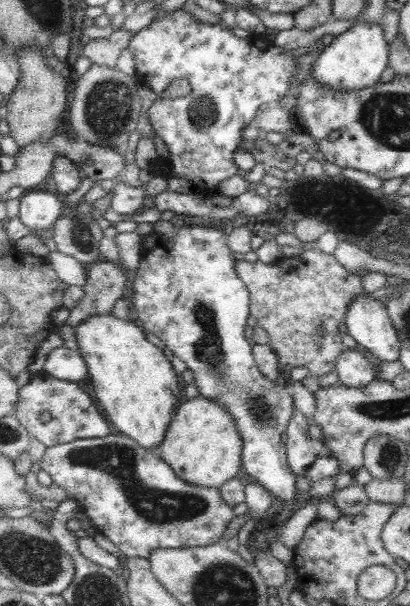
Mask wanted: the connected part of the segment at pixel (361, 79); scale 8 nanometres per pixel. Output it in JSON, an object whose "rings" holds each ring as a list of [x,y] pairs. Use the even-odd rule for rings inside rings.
{"rings":[[[355,20],[349,29],[341,35],[334,36],[327,46],[321,46],[318,57],[313,61],[310,75],[315,75],[316,83],[328,89],[363,89],[378,82],[387,62],[388,44],[385,43],[381,26],[378,23]]]}

